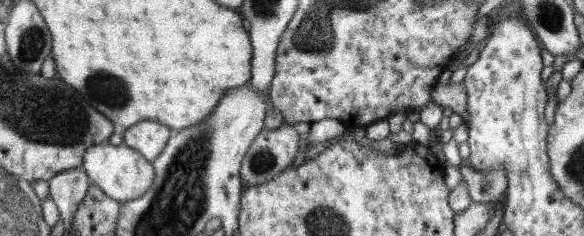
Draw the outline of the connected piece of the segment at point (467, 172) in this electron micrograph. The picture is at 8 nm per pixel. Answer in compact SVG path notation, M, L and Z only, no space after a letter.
M470 165L460 167L462 181L470 193L474 203L492 203L502 197L508 189L504 169L488 169L488 171L474 171Z

